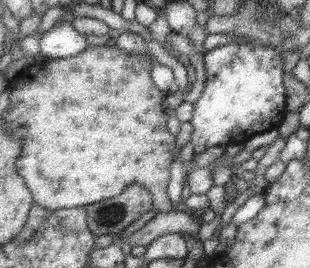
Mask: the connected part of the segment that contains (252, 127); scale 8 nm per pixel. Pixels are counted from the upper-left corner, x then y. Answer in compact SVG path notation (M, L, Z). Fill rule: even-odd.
M229 44L203 54L205 85L193 104L190 145L228 145L236 149L249 137L277 128L287 112L282 54L265 46Z

